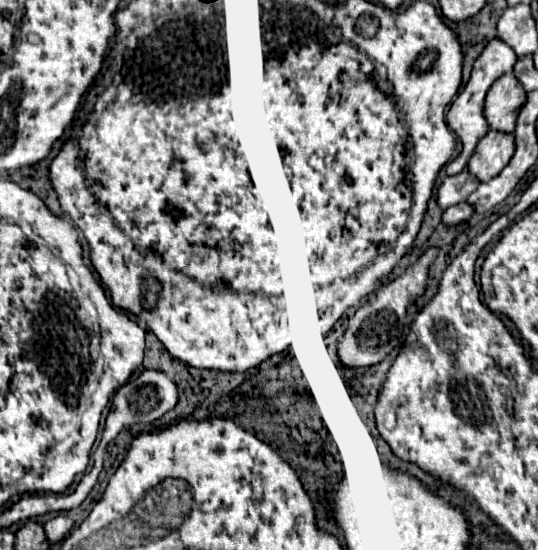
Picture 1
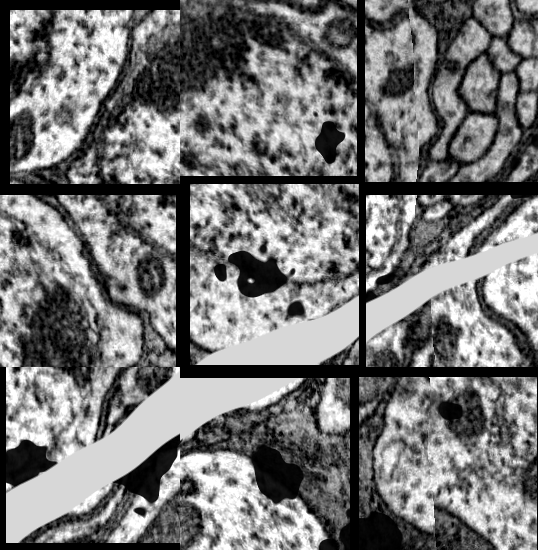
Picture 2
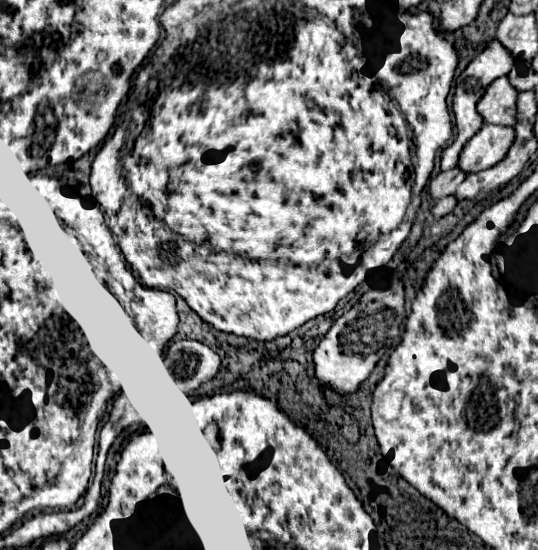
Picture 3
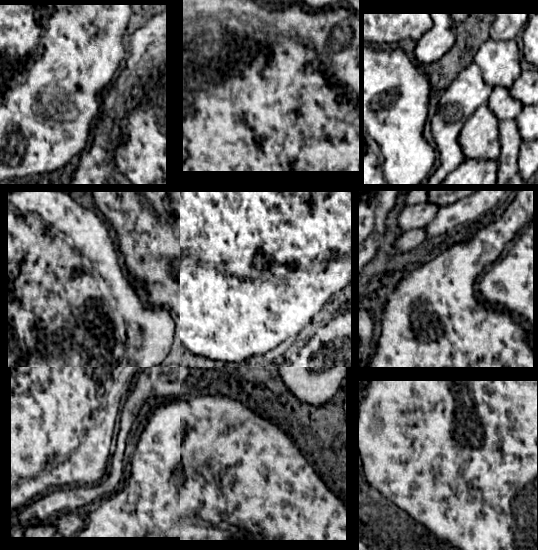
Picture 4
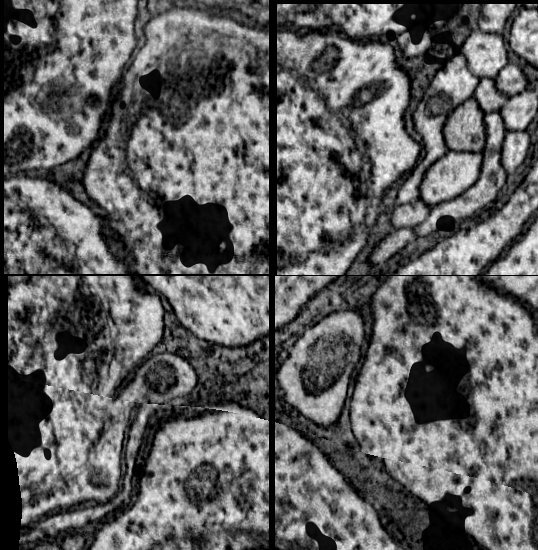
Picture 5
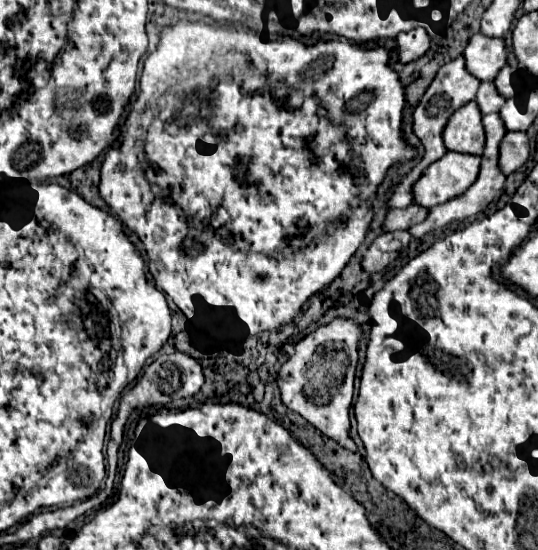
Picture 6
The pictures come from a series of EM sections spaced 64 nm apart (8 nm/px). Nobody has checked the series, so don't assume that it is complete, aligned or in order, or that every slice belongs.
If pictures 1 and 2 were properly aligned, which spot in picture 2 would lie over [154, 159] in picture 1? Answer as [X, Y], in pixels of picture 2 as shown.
[167, 156]

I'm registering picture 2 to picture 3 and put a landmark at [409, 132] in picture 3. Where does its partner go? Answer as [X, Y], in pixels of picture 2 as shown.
[389, 163]

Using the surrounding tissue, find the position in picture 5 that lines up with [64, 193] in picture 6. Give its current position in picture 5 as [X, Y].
[55, 189]

